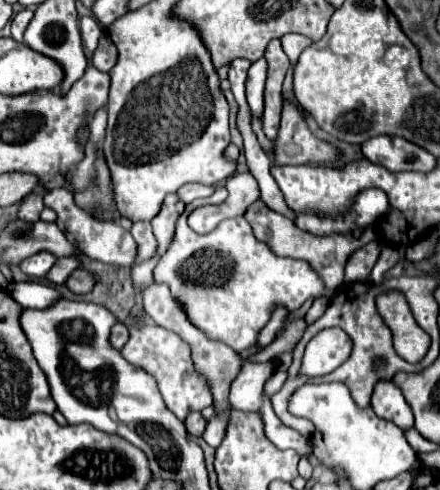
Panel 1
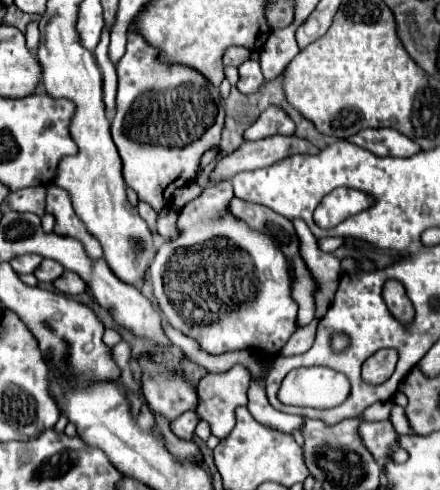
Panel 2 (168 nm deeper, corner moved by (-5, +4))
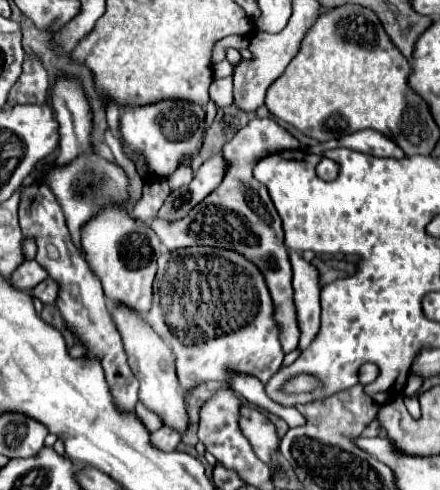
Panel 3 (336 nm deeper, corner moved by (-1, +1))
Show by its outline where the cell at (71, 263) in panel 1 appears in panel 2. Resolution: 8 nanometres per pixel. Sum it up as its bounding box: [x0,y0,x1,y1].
[34,259,64,283]

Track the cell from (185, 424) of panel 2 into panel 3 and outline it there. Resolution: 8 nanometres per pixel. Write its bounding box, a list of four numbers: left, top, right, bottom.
[152,426,180,452]

